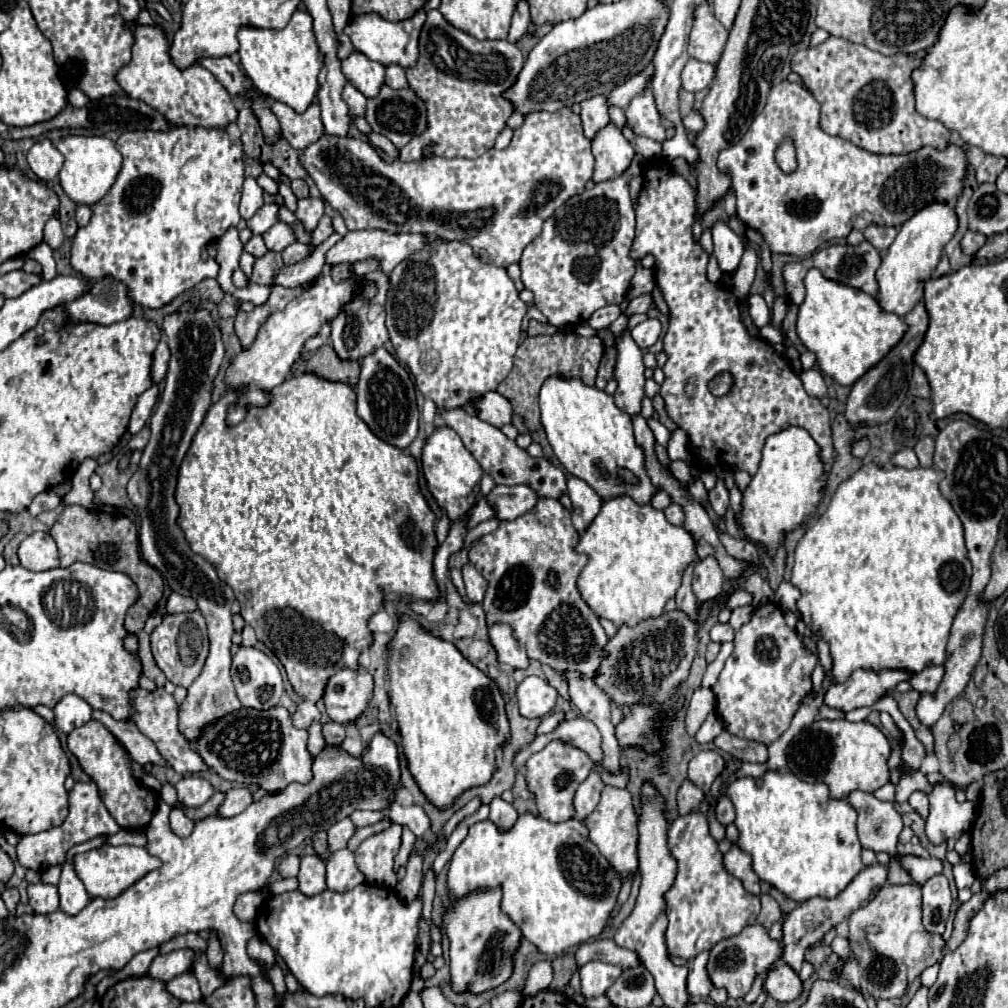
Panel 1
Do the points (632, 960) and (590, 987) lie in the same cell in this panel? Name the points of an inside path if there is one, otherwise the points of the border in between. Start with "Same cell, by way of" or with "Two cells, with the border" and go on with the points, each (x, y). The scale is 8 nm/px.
Two cells, with the border (580, 967), (587, 964), (587, 962), (592, 962), (593, 960), (601, 960), (601, 962), (616, 964), (617, 966), (621, 966), (621, 968), (624, 969)

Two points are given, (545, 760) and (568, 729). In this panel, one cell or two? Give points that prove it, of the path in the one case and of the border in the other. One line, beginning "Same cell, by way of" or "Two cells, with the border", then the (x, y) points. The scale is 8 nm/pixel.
Two cells, with the border (530, 756), (541, 751), (544, 745), (547, 745), (550, 741), (560, 740), (565, 744), (570, 744), (586, 752), (595, 764)

